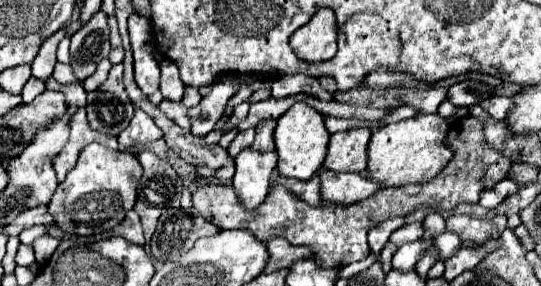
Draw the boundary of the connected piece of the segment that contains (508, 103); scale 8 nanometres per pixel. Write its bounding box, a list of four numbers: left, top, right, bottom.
[480,96,514,120]

